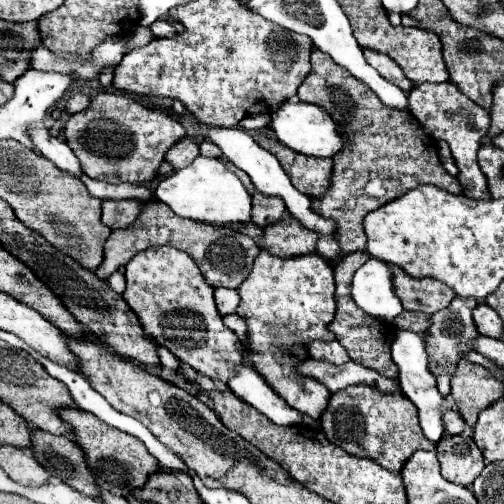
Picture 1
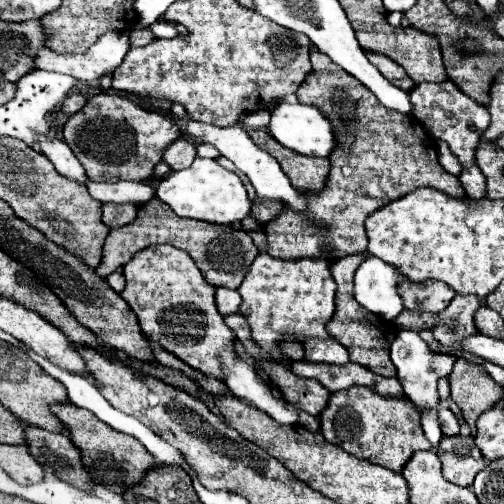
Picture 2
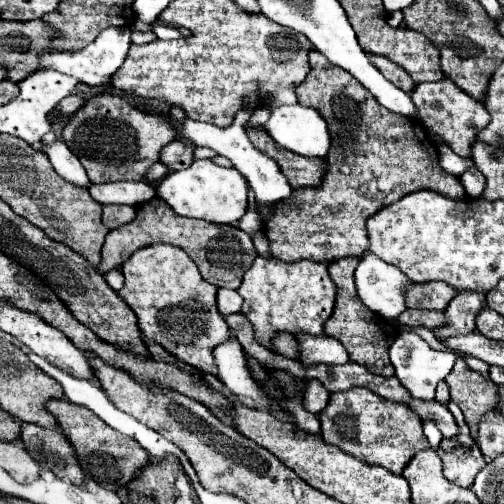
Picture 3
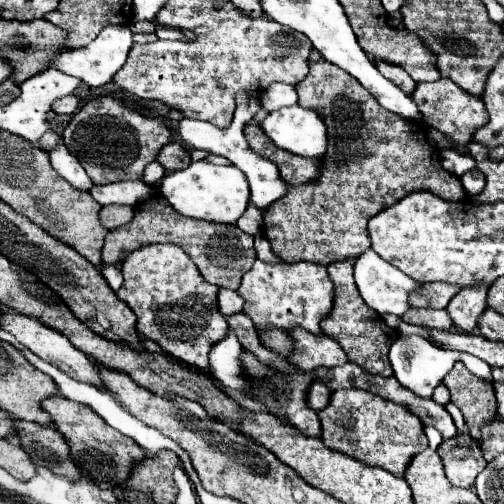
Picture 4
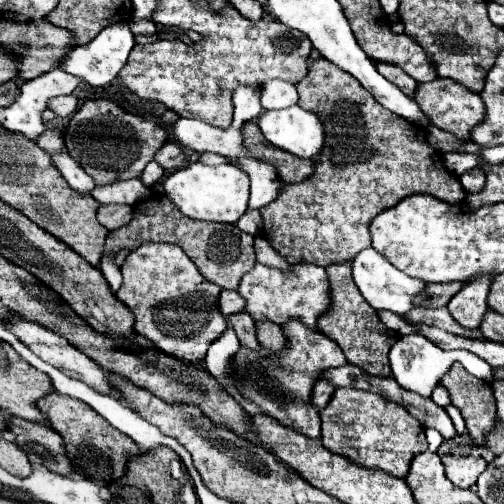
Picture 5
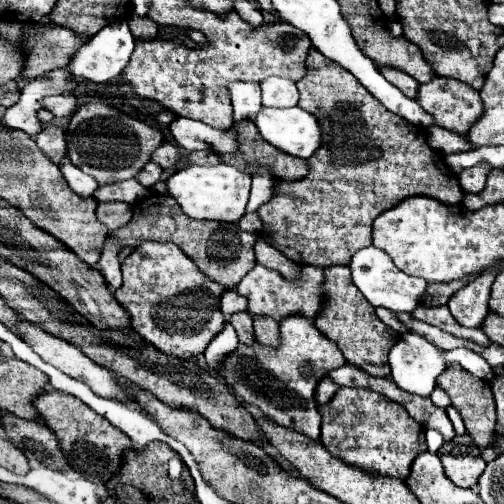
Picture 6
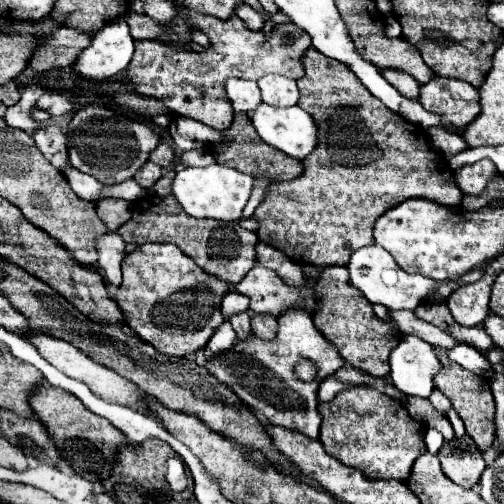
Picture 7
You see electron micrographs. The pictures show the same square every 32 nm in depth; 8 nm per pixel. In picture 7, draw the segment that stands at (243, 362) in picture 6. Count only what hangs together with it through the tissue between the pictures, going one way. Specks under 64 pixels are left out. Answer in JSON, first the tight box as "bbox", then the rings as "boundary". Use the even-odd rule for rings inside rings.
{"bbox":[206,308,344,440],"boundary":[[[292,308],[278,318],[276,340],[266,342],[258,336],[248,340],[238,340],[236,346],[218,358],[206,362],[210,374],[240,396],[240,400],[256,410],[260,410],[270,424],[296,430],[312,440],[318,440],[322,416],[318,412],[318,386],[324,378],[332,376],[344,364],[338,350],[318,332],[308,312],[302,308]],[[300,360],[312,360],[316,364],[316,378],[312,382],[302,382],[294,374],[294,368]]]}

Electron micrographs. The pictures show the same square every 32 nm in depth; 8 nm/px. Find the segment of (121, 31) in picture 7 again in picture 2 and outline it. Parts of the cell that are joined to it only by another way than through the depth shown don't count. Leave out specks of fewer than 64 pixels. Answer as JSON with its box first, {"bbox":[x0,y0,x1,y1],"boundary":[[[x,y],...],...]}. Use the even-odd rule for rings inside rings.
{"bbox":[34,32,128,82],"boundary":[[[106,32],[86,54],[62,56],[48,48],[40,48],[34,66],[40,70],[62,72],[84,82],[98,82],[104,74],[114,72],[122,64],[128,48],[128,32]]]}

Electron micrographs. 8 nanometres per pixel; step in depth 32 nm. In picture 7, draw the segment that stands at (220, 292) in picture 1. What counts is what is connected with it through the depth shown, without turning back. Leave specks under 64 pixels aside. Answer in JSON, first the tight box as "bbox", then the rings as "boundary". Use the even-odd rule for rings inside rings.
{"bbox":[220,290,248,320],"boundary":[[[230,290],[230,292],[224,294],[220,308],[222,308],[224,318],[228,320],[230,316],[234,316],[238,312],[246,312],[248,310],[248,298],[242,296],[242,294],[238,294],[236,290]]]}

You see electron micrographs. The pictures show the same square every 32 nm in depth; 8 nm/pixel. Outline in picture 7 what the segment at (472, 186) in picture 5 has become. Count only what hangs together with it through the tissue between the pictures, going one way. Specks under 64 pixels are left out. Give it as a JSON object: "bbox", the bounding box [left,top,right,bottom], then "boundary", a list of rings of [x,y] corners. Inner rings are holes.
{"bbox":[456,162,496,196],"boundary":[[[476,162],[456,172],[456,182],[464,194],[480,196],[486,190],[488,180],[494,176],[496,166],[490,162]]]}

